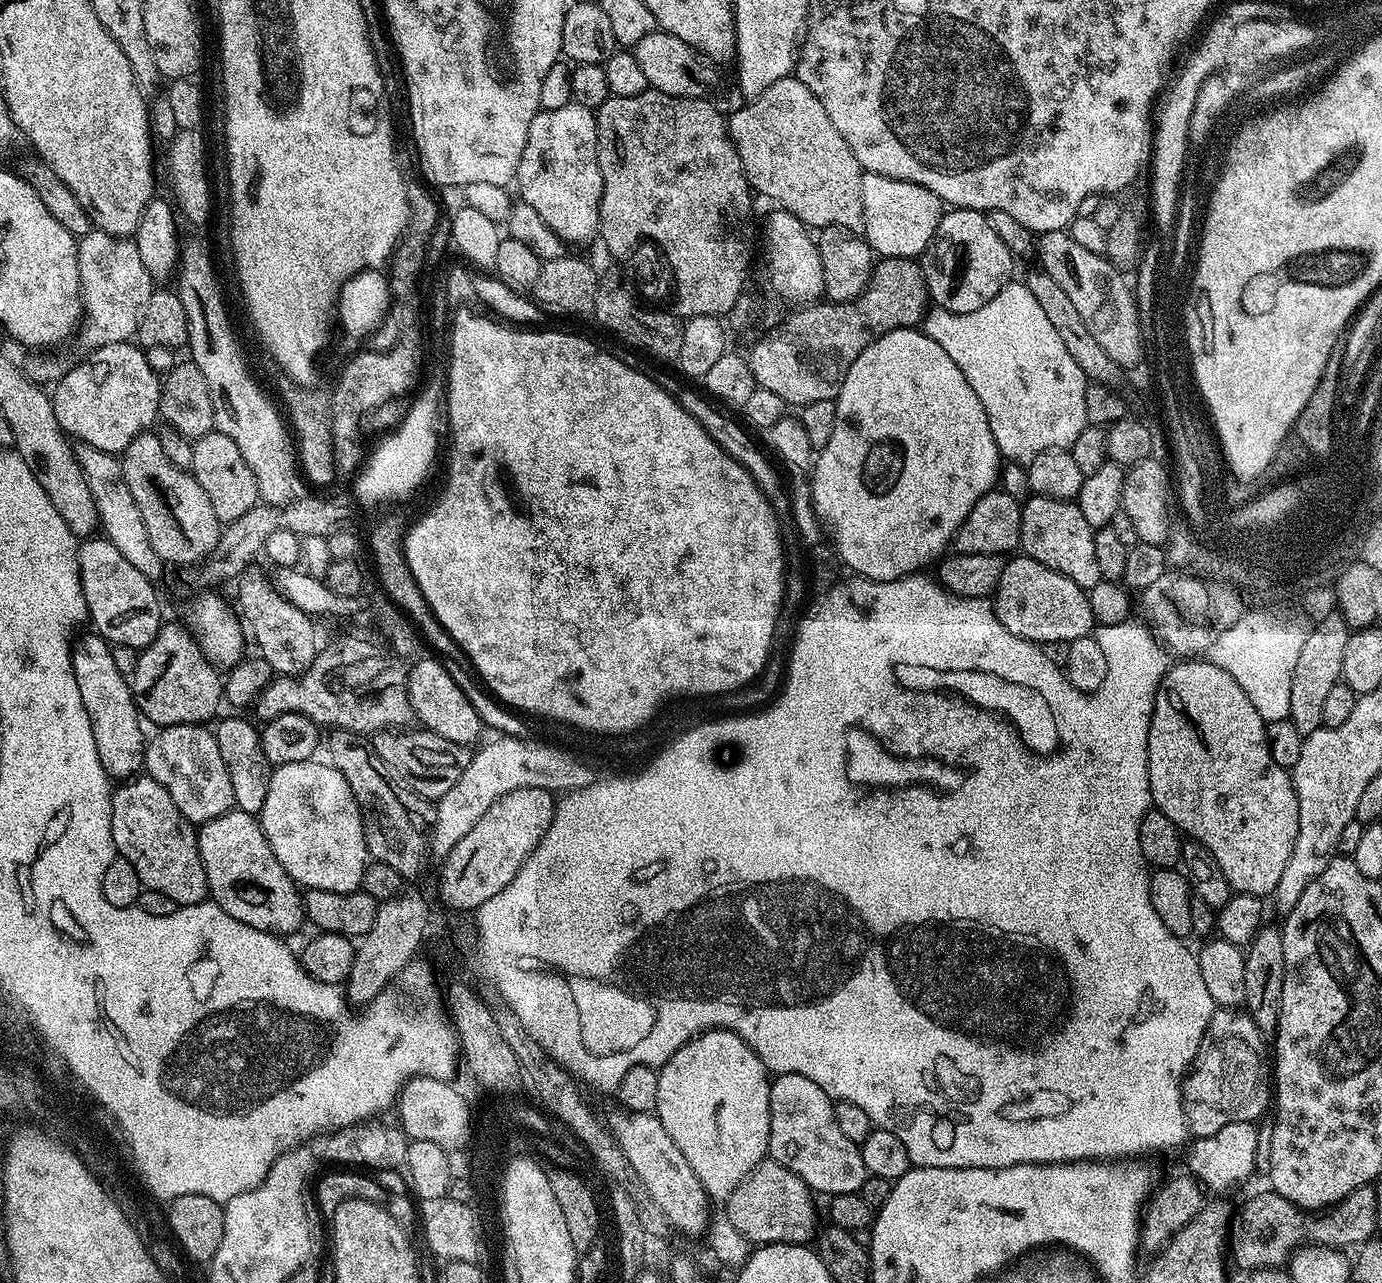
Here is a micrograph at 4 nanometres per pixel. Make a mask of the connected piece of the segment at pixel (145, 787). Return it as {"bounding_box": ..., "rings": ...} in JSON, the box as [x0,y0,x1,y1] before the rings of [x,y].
{"bounding_box":[112,774,209,906],"rings":[[[147,774],[121,783],[112,794],[112,833],[119,859],[138,870],[144,888],[174,898],[178,906],[203,904],[209,899],[208,879],[198,850],[198,832],[174,806],[166,786]]]}

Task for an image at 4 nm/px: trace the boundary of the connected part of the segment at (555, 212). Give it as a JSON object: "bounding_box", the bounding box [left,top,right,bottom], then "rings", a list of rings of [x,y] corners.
{"bounding_box":[515,104,602,245],"rings":[[[577,104],[558,106],[558,110],[541,110],[530,122],[530,134],[526,138],[526,150],[522,150],[520,165],[516,171],[515,187],[520,187],[519,199],[534,206],[542,222],[565,245],[584,244],[596,240],[600,231],[600,203],[602,202],[602,170],[596,149],[596,114],[591,108]]]}

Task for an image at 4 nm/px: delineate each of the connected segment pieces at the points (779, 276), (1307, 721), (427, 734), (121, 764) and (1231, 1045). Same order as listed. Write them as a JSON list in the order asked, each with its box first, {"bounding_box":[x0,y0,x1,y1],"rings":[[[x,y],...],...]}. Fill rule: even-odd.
[{"bounding_box":[764,209,824,306],"rings":[[[773,209],[766,220],[764,228],[764,258],[766,260],[766,278],[773,292],[782,299],[792,302],[794,306],[815,303],[824,291],[822,282],[822,264],[817,241],[808,234],[809,229],[794,214],[784,209]]]},{"bounding_box":[1290,615,1350,736],"rings":[[[1343,615],[1328,616],[1316,629],[1309,631],[1302,642],[1302,654],[1294,665],[1294,678],[1290,682],[1290,719],[1301,736],[1309,736],[1322,726],[1322,710],[1326,698],[1336,684],[1341,683],[1346,658],[1346,642],[1350,635],[1350,625]]]},{"bounding_box":[371,730,469,802],"rings":[[[389,730],[378,732],[371,737],[374,750],[382,762],[386,762],[389,772],[397,777],[408,779],[407,787],[417,792],[417,797],[425,796],[429,802],[435,802],[462,778],[462,770],[466,770],[469,749],[462,744],[455,744],[438,734],[427,730],[412,732],[413,730]],[[400,775],[400,776],[399,776]],[[420,795],[420,796],[419,796]]]},{"bounding_box":[72,634,145,782],"rings":[[[99,634],[91,635],[72,644],[74,678],[78,678],[82,706],[86,706],[86,714],[94,730],[94,746],[98,746],[98,758],[113,781],[124,782],[135,777],[144,767],[145,725],[142,723],[140,709],[136,706],[136,699],[132,697],[129,677],[124,676],[114,663],[113,645]]]},{"bounding_box":[1184,1010,1270,1137],"rings":[[[1218,1010],[1200,1043],[1196,1061],[1184,1077],[1184,1113],[1193,1137],[1218,1134],[1230,1122],[1256,1122],[1270,1108],[1270,1080],[1264,1077],[1266,1036],[1244,1010]]]}]

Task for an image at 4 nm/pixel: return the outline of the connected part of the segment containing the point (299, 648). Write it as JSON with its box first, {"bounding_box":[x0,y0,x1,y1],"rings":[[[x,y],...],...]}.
{"bounding_box":[237,567,320,676],"rings":[[[248,567],[237,581],[239,613],[251,635],[252,632],[254,634],[259,655],[270,663],[272,670],[279,675],[299,676],[313,664],[316,653],[320,650],[316,640],[315,621],[309,614],[284,599],[275,590],[273,581],[256,567]]]}

